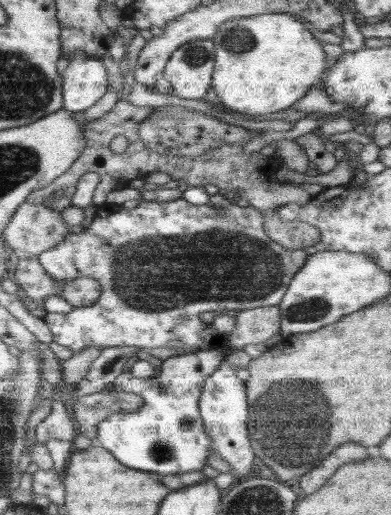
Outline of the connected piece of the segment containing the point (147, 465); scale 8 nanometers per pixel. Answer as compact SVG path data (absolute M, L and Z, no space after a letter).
M197 351L164 359L159 375L139 379L123 372L107 387L109 391L123 391L143 399L141 409L109 415L99 423L95 443L107 449L122 465L162 475L201 470L209 451L213 451L198 413L198 404L205 380L226 359L221 351Z

